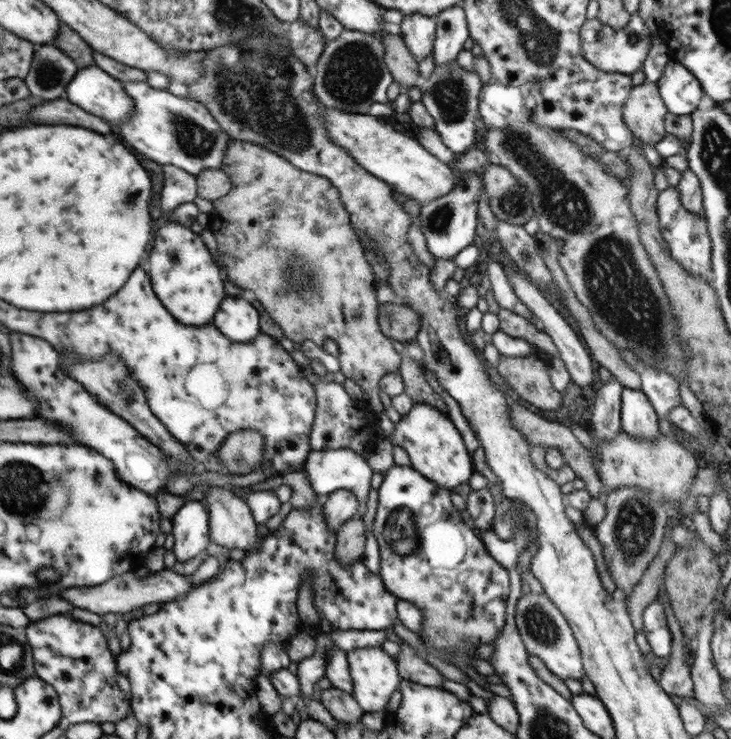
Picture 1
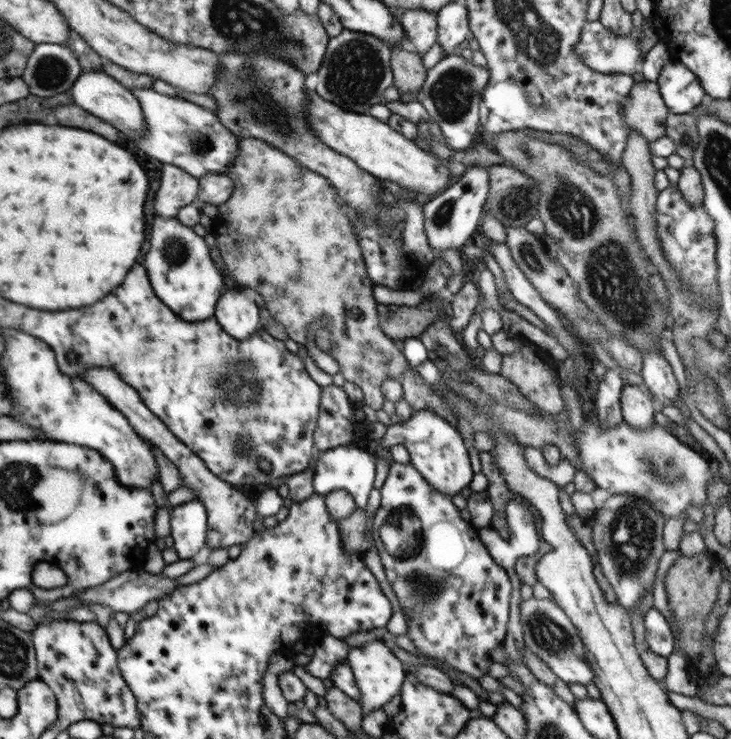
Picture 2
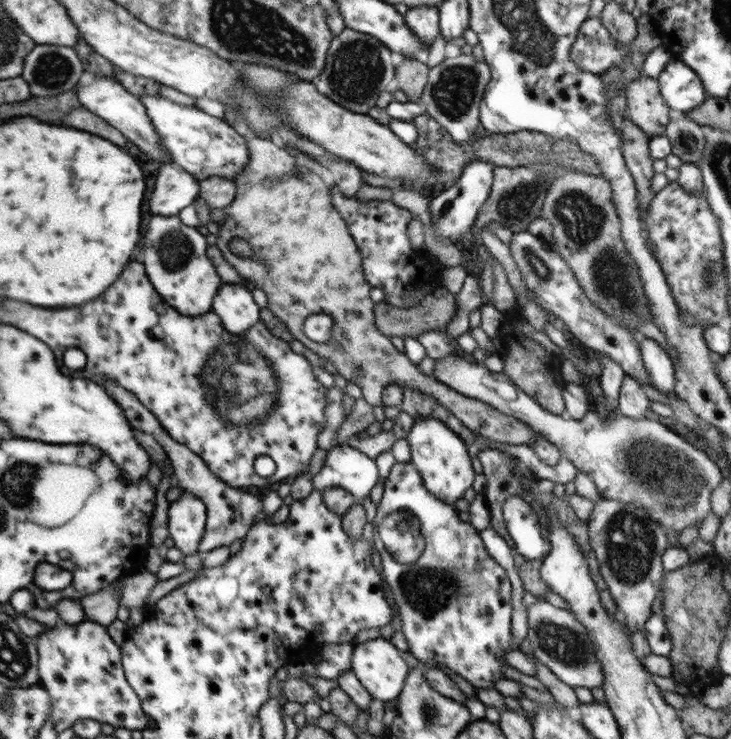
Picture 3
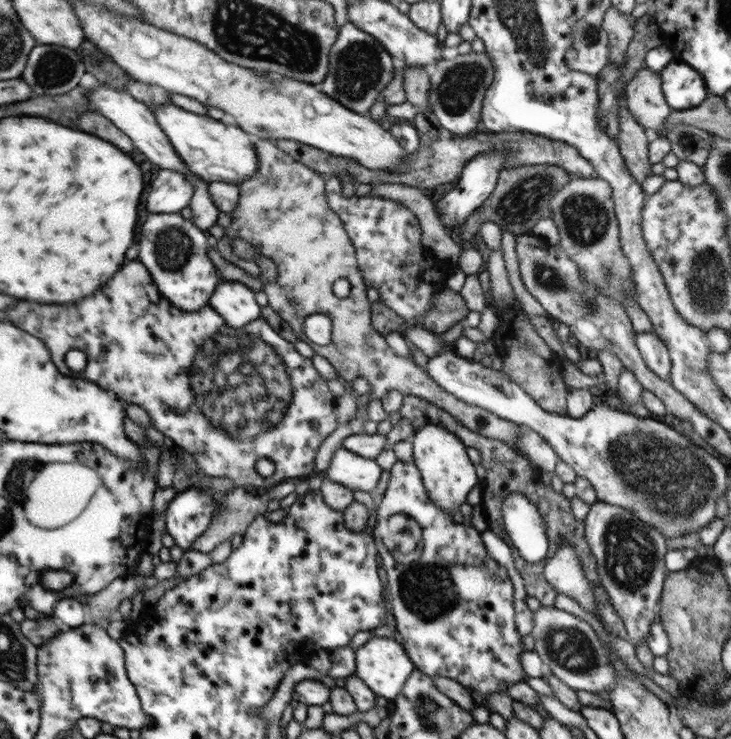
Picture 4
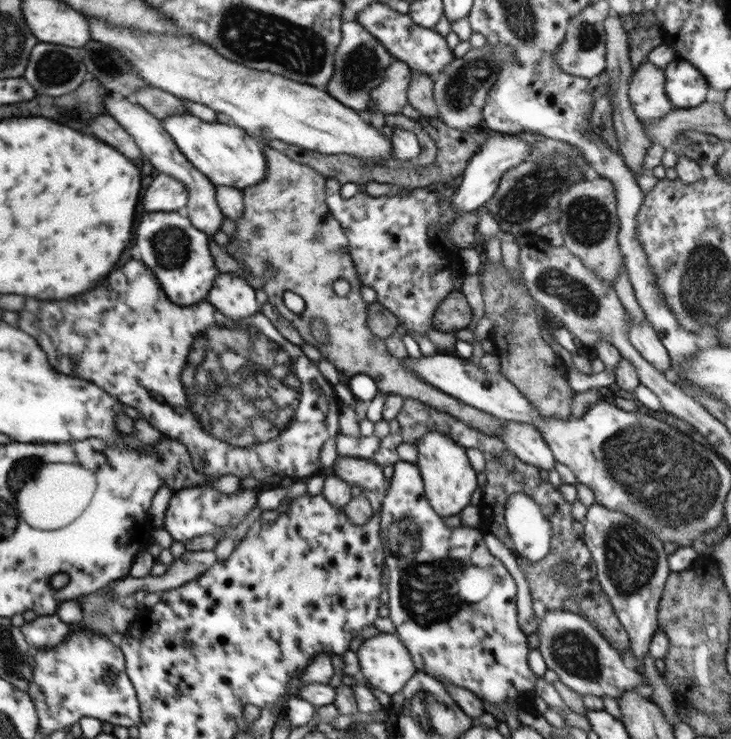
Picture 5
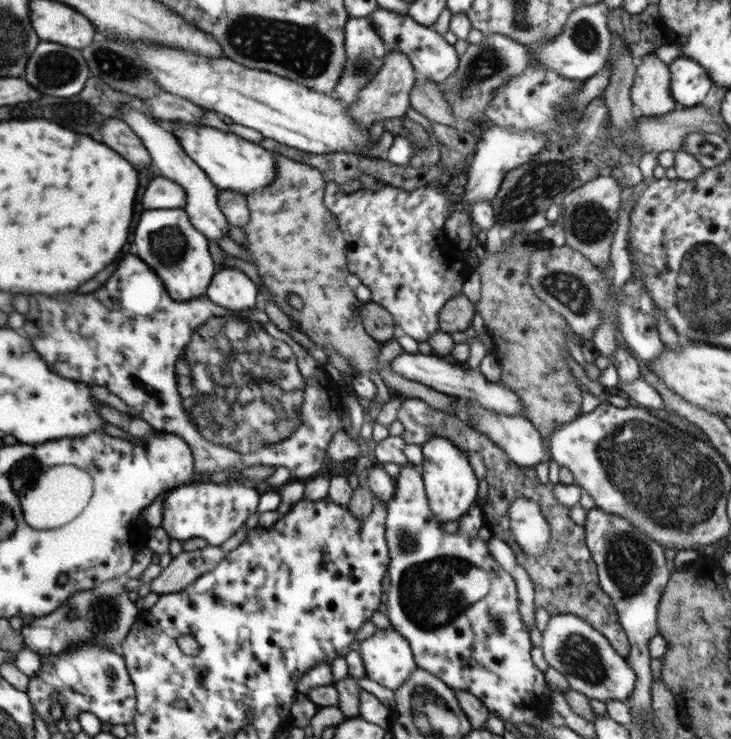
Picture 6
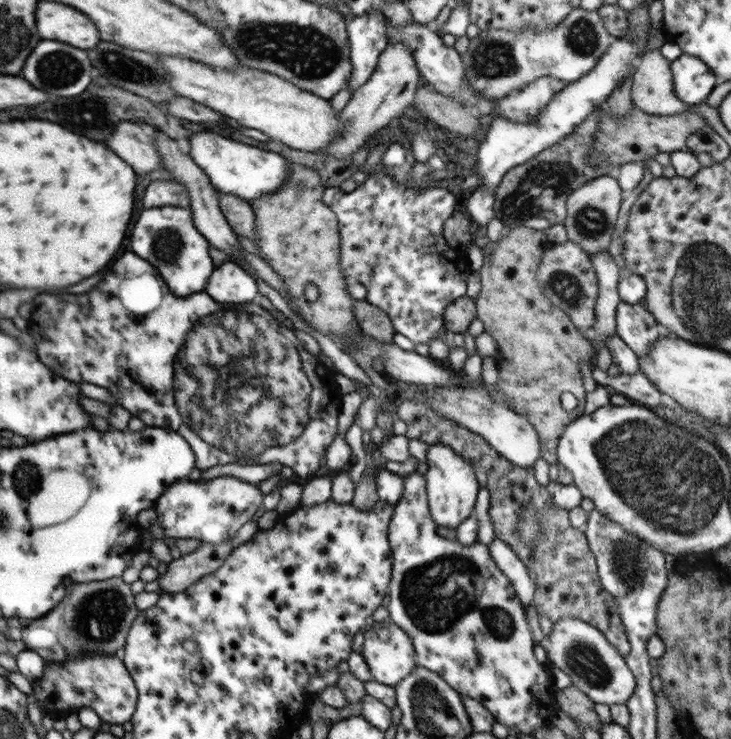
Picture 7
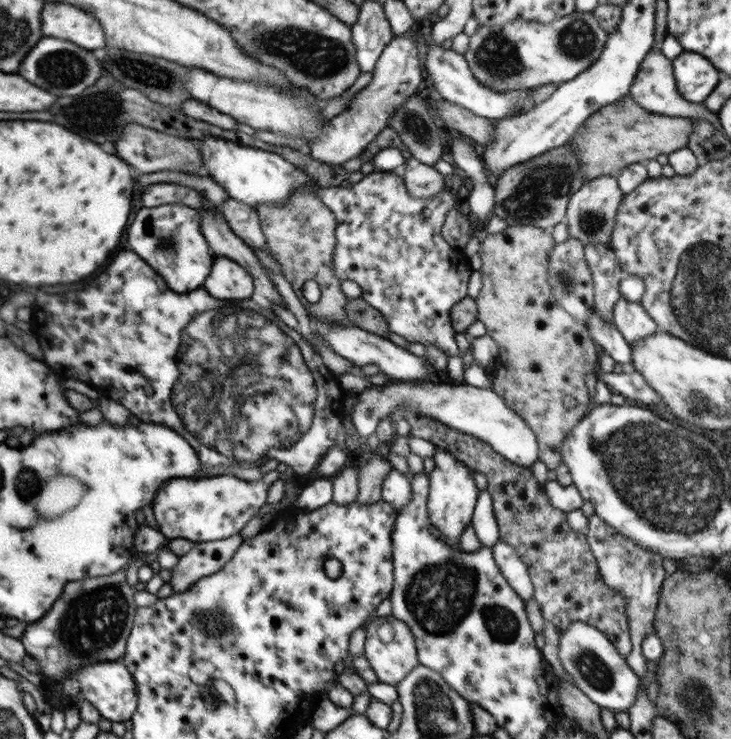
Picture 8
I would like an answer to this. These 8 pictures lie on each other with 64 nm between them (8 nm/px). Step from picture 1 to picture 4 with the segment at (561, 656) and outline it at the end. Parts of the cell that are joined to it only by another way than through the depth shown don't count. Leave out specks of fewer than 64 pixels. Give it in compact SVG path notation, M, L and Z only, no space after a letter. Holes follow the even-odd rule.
M541 605L540 609L534 611L530 635L535 644L532 650L539 654L545 670L557 676L572 690L586 690L598 694L604 690L610 692L614 687L616 672L610 660L610 652L592 626L582 618L554 605Z

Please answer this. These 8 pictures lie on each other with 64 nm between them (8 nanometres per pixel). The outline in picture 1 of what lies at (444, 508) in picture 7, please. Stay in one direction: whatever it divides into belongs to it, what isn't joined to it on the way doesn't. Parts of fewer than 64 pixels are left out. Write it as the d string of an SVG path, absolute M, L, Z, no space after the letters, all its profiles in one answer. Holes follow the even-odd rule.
M428 404L415 406L395 424L392 434L388 434L390 443L402 446L410 457L411 466L428 478L432 483L453 492L454 487L469 483L474 471L473 459L470 457L462 435L447 414L439 412Z

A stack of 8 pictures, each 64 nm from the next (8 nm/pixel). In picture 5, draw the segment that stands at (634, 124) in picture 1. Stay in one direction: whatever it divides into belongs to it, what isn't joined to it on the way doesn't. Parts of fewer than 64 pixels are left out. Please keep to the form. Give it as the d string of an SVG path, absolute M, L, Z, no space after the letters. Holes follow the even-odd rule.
M650 60L634 70L628 98L642 124L656 122L675 108L666 96L664 68L654 66Z

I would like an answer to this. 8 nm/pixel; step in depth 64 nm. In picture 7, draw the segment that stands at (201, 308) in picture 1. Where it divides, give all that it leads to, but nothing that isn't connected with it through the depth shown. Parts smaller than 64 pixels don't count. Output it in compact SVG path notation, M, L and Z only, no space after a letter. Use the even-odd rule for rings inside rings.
M164 206L142 210L134 224L134 232L130 232L130 246L138 256L146 256L146 260L165 277L166 284L170 284L171 292L178 296L204 291L214 272L208 241L194 224L189 208Z

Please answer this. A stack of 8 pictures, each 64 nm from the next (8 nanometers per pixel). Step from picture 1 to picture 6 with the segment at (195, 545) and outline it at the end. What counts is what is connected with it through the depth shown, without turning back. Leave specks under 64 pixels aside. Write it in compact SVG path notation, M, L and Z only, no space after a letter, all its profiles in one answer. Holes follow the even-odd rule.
M231 478L228 484L195 481L181 485L163 494L163 518L161 527L170 538L179 541L190 538L205 538L212 546L221 546L234 533L241 530L250 514L258 512L261 490L246 488Z

